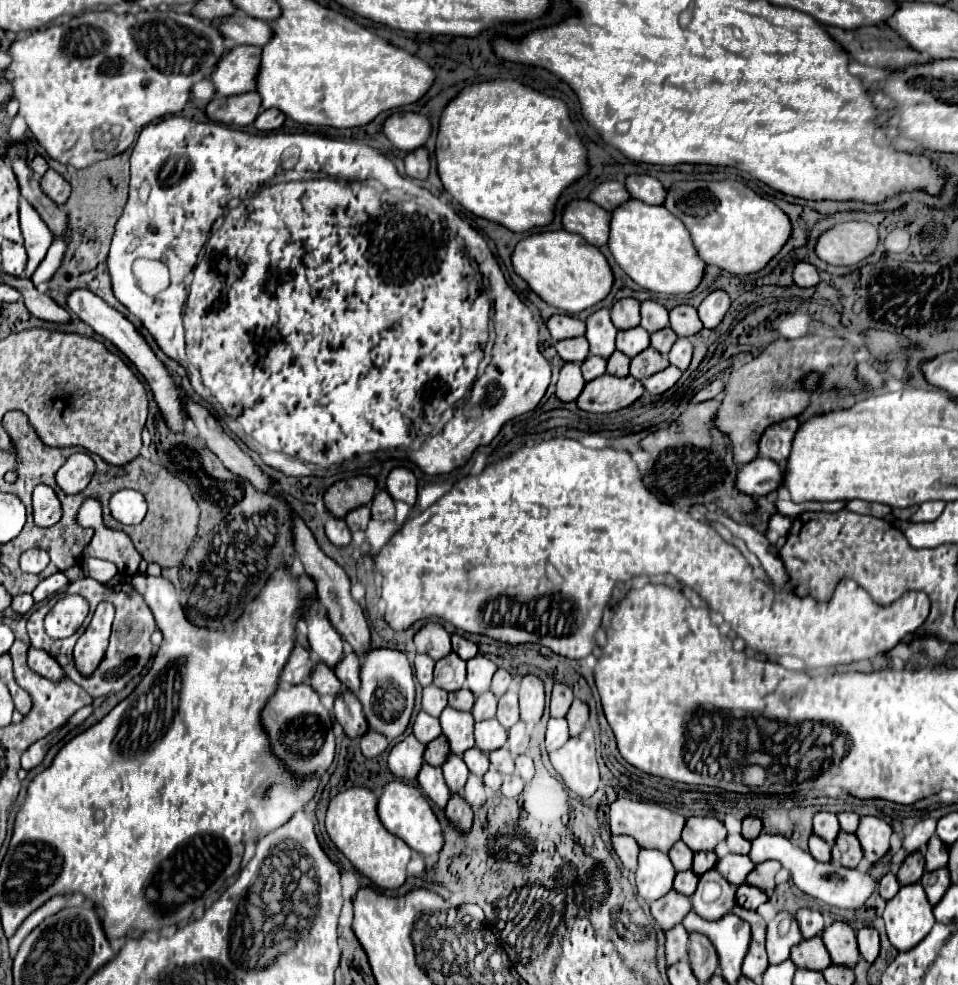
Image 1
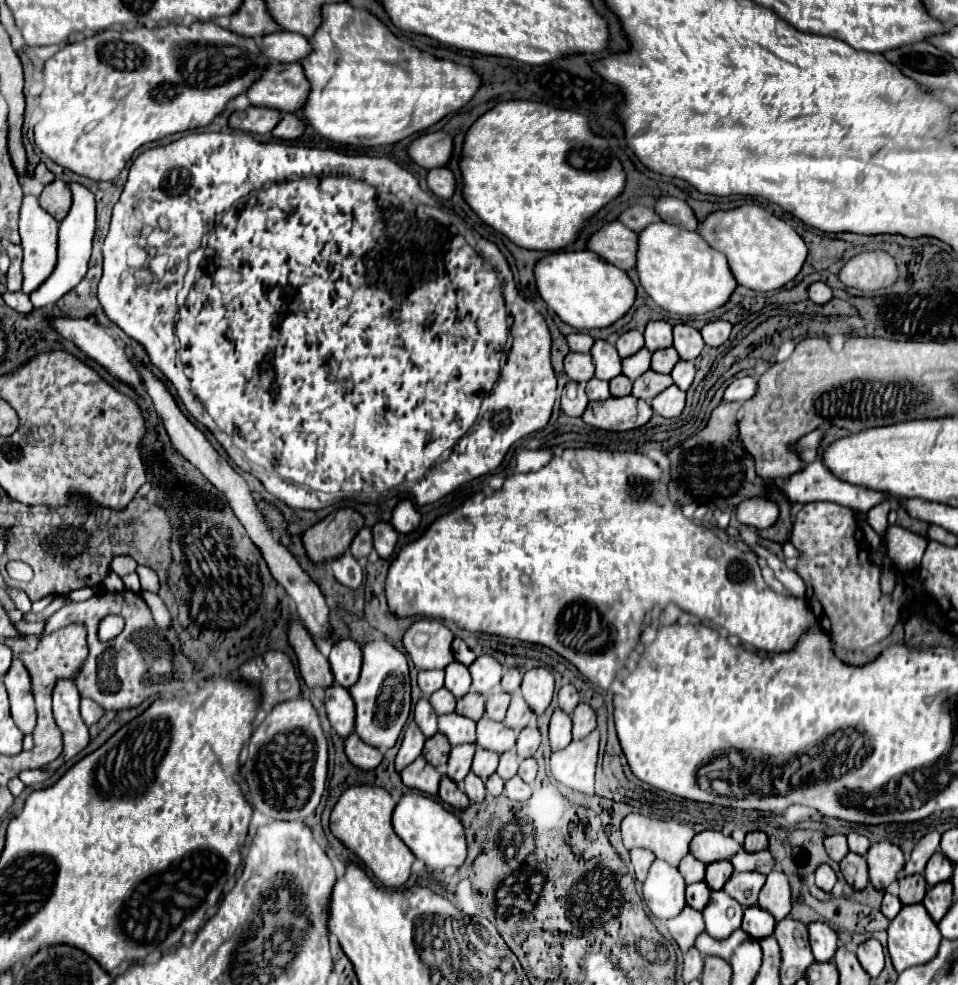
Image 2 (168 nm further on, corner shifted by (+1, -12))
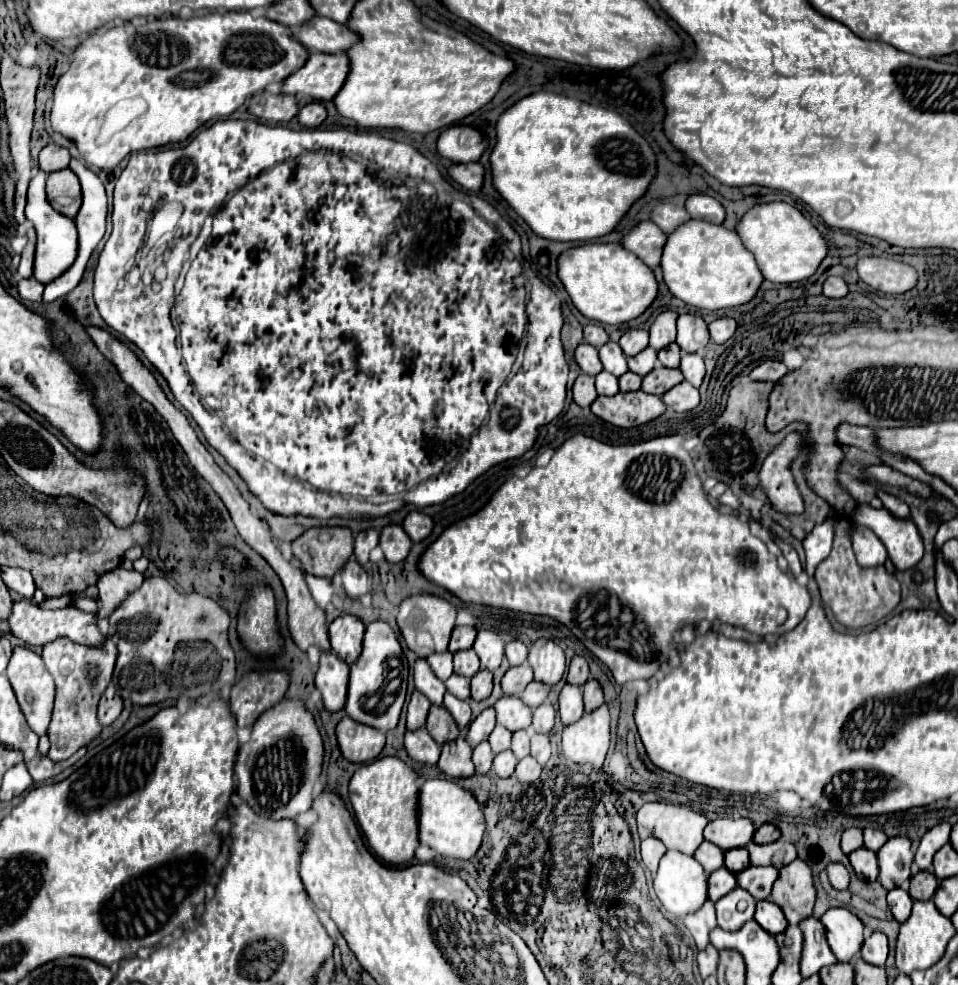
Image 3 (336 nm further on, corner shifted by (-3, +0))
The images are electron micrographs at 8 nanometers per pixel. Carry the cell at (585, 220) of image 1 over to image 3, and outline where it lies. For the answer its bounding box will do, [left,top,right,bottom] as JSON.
[623,222,667,268]

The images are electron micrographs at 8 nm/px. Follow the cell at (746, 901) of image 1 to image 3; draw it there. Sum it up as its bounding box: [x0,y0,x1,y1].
[755,900,787,934]

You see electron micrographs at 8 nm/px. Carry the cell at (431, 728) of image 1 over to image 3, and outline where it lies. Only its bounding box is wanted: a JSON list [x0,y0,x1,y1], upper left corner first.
[413,658,445,704]

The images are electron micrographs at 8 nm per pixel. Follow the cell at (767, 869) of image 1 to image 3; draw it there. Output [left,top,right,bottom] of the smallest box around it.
[771,860,817,924]

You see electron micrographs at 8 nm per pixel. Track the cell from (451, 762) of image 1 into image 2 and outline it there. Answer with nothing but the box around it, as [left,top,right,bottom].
[445,744,475,784]

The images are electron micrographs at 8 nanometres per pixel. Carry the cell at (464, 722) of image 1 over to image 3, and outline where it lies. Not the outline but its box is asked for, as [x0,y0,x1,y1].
[443,692,471,730]

